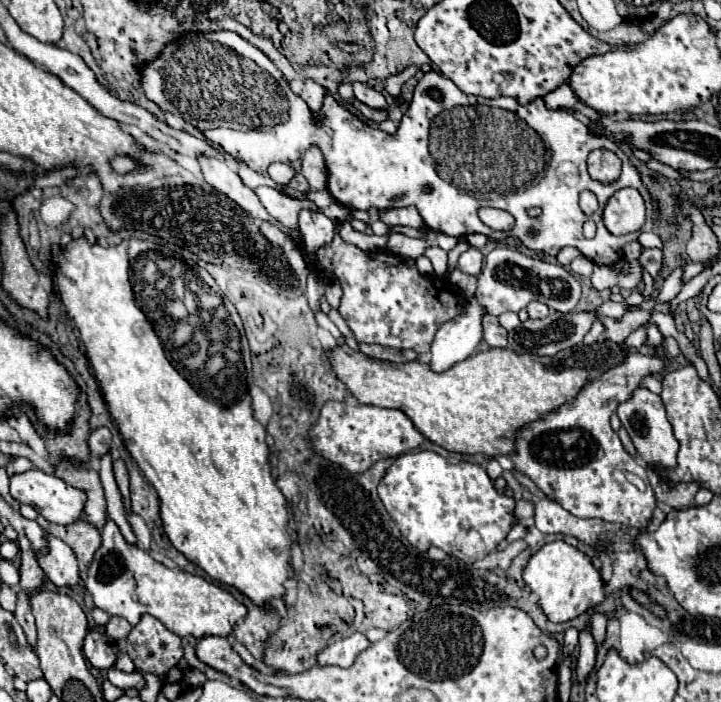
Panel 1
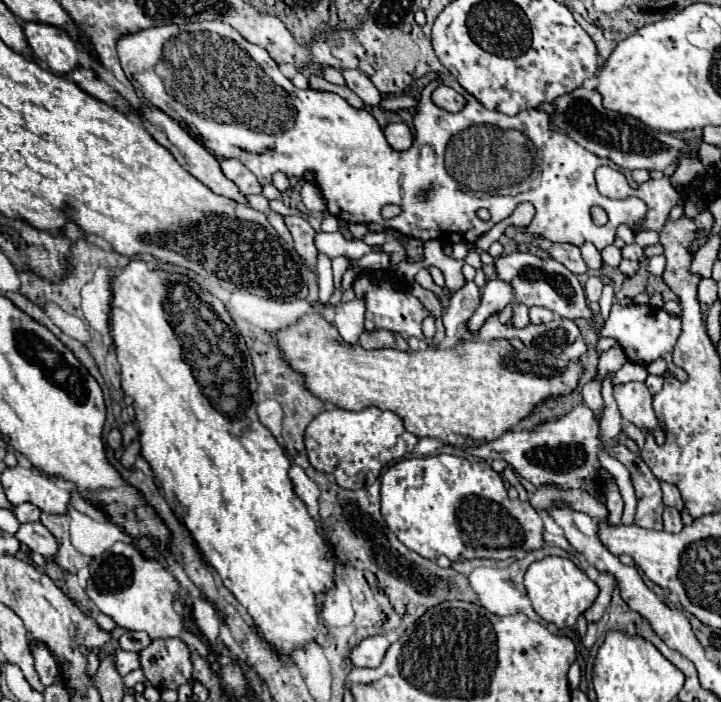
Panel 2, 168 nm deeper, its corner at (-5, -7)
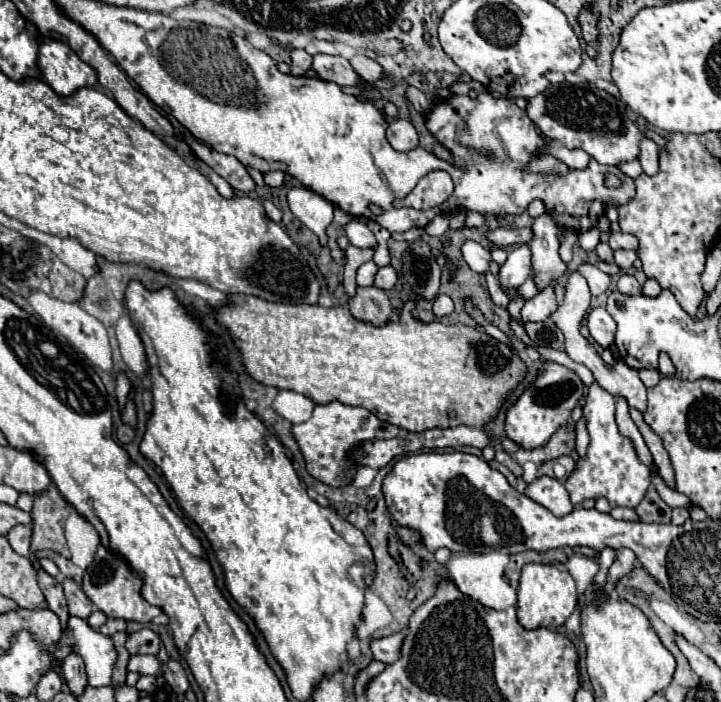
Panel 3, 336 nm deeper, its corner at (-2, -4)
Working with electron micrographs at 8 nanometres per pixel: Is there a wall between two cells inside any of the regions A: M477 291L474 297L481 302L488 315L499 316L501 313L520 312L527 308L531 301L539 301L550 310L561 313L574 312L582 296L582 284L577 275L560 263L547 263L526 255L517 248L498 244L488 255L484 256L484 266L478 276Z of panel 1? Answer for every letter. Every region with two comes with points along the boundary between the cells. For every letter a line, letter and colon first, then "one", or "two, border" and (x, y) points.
A: one

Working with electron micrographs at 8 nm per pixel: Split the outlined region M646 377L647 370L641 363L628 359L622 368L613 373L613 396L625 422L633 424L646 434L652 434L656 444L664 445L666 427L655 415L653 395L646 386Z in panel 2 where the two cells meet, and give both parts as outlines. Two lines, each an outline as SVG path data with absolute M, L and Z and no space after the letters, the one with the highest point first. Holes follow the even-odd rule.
M628 359L622 368L616 370L612 376L612 387L628 384L629 382L645 383L647 370L641 363L635 363Z
M629 382L613 387L613 396L616 399L622 419L652 434L656 444L664 445L667 438L666 427L662 420L655 415L653 395L650 394L646 383Z

